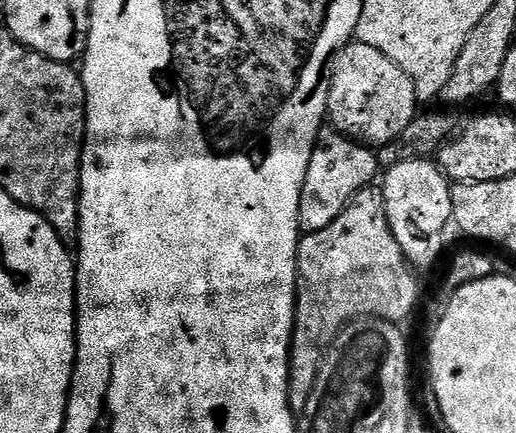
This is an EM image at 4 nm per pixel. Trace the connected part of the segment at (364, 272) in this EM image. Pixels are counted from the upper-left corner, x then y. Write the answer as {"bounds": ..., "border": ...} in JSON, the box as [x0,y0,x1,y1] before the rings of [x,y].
{"bounds":[289,188,419,415],"border":[[[382,188],[362,189],[345,207],[345,211],[341,211],[341,215],[337,215],[337,219],[325,227],[325,231],[313,231],[300,236],[295,272],[295,326],[289,355],[289,407],[292,413],[302,415],[305,407],[309,407],[309,395],[313,395],[313,387],[317,387],[319,369],[327,356],[327,350],[345,326],[360,319],[403,323],[414,311],[419,301],[419,281],[415,276],[416,270],[405,259],[397,239],[393,239]]]}

